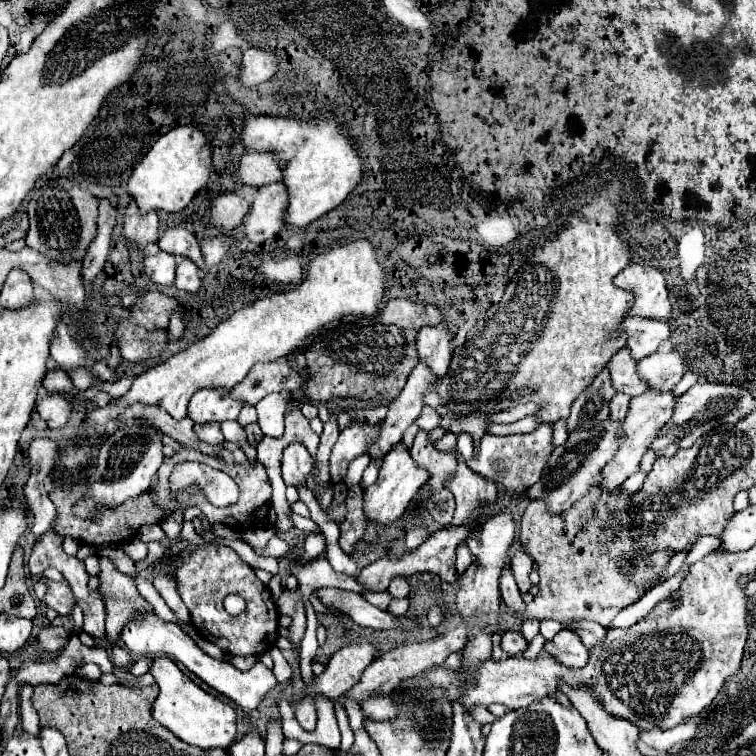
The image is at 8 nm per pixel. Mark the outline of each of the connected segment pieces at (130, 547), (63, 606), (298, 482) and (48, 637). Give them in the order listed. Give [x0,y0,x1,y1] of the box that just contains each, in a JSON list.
[[122,535,146,562],[44,580,76,616],[282,442,312,486],[38,626,72,652]]

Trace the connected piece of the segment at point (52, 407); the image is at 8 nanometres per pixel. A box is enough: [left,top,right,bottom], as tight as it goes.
[36,394,70,428]

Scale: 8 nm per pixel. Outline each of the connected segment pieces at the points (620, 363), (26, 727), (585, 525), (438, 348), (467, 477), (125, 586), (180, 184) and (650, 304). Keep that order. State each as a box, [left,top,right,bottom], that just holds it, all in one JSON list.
[[606,348,648,396],[20,684,38,736],[496,490,672,630],[416,324,450,378],[446,462,496,536],[100,558,152,642],[126,126,210,214],[614,264,670,320]]

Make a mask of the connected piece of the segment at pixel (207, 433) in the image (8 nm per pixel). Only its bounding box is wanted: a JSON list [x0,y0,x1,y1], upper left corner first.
[194,422,224,444]

